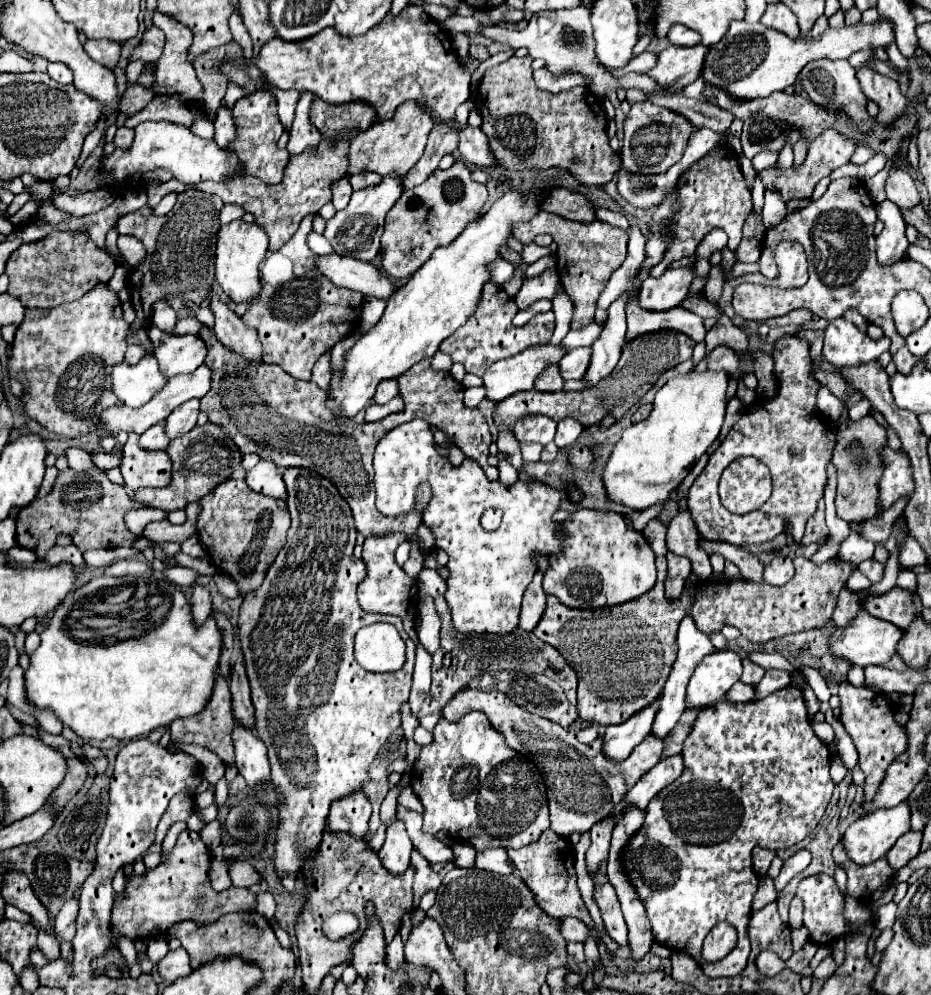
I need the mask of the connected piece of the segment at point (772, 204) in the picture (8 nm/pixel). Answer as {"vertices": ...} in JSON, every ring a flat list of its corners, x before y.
{"vertices":[[766,194,762,222,764,222,766,228,772,228,772,226,776,226,776,224,782,222,782,200,780,200,780,196]]}

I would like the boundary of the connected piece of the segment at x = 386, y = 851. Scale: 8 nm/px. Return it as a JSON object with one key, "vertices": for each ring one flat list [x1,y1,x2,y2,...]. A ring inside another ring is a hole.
{"vertices":[[396,820,392,826,388,826,386,830,386,842,382,846,382,850,378,852,384,868,394,874,400,876,406,872,408,864,410,864,410,852,412,852,412,840,406,834,404,822]]}

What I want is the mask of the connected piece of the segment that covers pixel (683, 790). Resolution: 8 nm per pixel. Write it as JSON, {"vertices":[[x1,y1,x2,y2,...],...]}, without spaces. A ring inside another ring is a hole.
{"vertices":[[788,684,782,690,776,690,774,694,766,696,764,700,758,702,744,702,744,704,734,704,734,702,720,702,714,704,712,708,704,708,704,712,698,714,698,720,692,728,692,732,688,734,688,738,684,740,684,748,682,748,682,756,684,756,684,772,678,780,674,780,668,788,664,788,664,792,660,792,660,796,656,796,656,800,652,800,652,804,648,804,646,808,646,818,644,818,644,826,636,832,636,838,630,840,626,852,624,852,624,864,628,868,628,876,632,880,632,884,636,884,636,890,640,894,640,898,644,900,648,918,652,922,652,932,656,936,656,940,672,950,678,952,688,952,694,960,700,962,702,970,706,976,710,978,720,978,720,976,738,976,748,962,748,954,750,954,750,942,748,942,748,920,750,920,750,912,752,912,752,896,758,888,758,876,752,870,752,850,759,846,761,848,790,848,798,842,802,842,806,836,810,836,814,832,814,828,818,826,820,818,826,812,826,806,832,798,832,790,834,790,834,782,830,778,830,760,832,754,828,750,828,746,814,734,810,722,808,722,808,714,806,714,806,704,802,698,800,688,796,688,794,684],[718,922,730,922,736,930,738,930,738,946,720,962,706,962,702,960,702,942,708,934,708,930,712,930,714,924]]}

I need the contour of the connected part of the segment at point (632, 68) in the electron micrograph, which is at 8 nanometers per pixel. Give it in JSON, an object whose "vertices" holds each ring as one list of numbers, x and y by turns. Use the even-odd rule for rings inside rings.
{"vertices":[[642,52,640,56,636,56,630,64,626,64,624,68,618,68,618,70,612,70,612,68,606,68,608,72,612,72,614,78,620,78,620,76,626,76,630,72,646,72,650,68,656,66,656,54,652,52]]}

